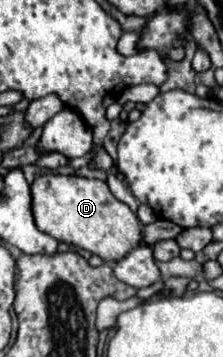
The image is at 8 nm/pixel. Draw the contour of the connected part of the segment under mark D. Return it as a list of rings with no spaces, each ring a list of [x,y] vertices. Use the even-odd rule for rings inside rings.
[[[61,174],[37,176],[31,186],[31,196],[35,224],[39,222],[39,230],[59,242],[97,254],[105,262],[117,262],[141,244],[143,234],[139,218],[127,208],[127,204],[115,200],[103,180]]]

